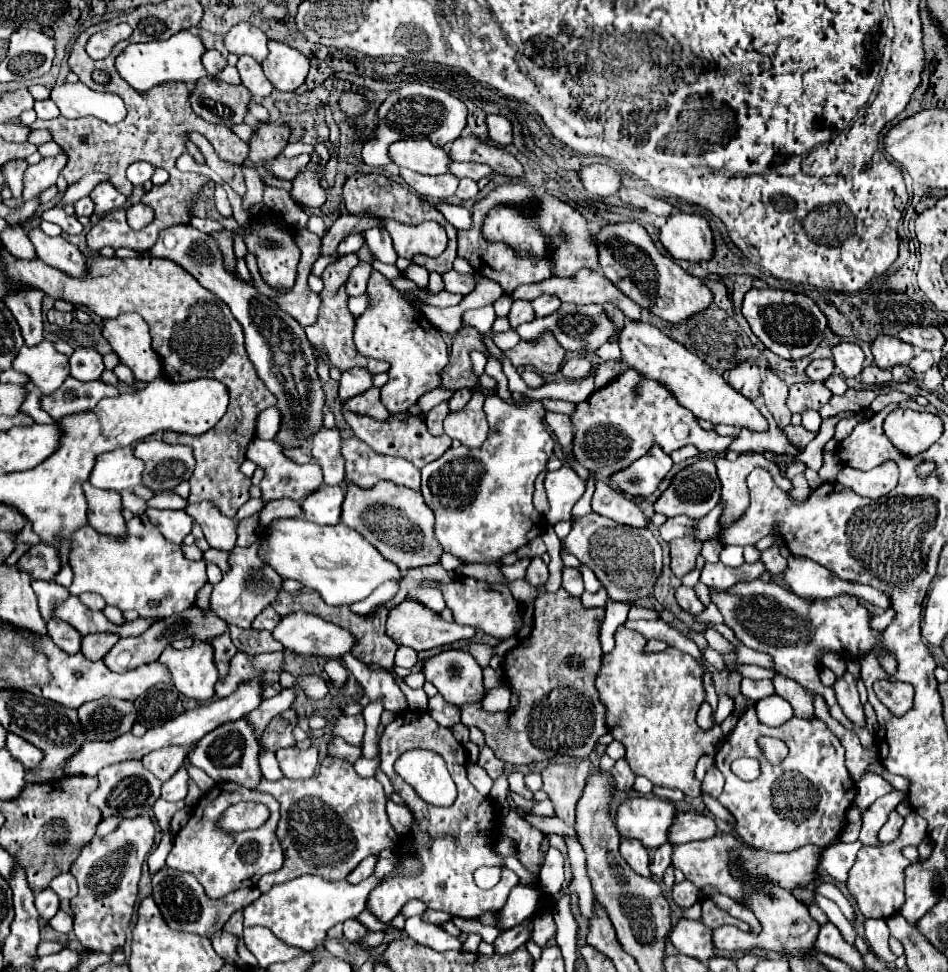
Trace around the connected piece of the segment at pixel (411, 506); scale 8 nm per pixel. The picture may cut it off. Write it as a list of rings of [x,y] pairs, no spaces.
[[[389,480],[379,482],[373,488],[361,490],[357,486],[347,486],[341,522],[357,530],[369,544],[373,544],[387,560],[399,566],[401,572],[417,566],[437,564],[441,560],[443,548],[439,546],[433,526],[433,510],[423,502],[423,496],[417,490],[395,486]]]

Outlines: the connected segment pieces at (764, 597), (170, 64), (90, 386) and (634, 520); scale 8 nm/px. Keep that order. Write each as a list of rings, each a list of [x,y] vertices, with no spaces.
[[[743,582],[735,584],[733,588],[719,592],[715,588],[709,588],[711,602],[719,608],[719,612],[725,618],[725,624],[735,632],[737,640],[745,644],[747,648],[767,652],[775,660],[775,670],[787,678],[797,680],[803,688],[821,694],[829,706],[829,714],[841,722],[847,730],[855,732],[863,746],[871,746],[875,738],[867,732],[867,728],[855,726],[849,722],[849,718],[843,714],[841,706],[837,704],[837,698],[831,688],[825,688],[819,680],[819,654],[825,648],[835,650],[843,658],[857,658],[867,652],[877,652],[883,668],[889,674],[895,674],[895,658],[887,654],[885,648],[877,650],[877,638],[879,632],[869,628],[869,612],[855,596],[837,596],[829,600],[815,600],[813,604],[807,604],[801,596],[773,584],[773,582]]]
[[[181,30],[169,40],[153,40],[147,44],[129,44],[125,52],[115,60],[115,66],[123,80],[127,80],[135,90],[145,92],[161,82],[185,82],[195,84],[207,72],[201,64],[201,56],[205,54],[205,44],[199,36],[189,30]]]
[[[69,376],[55,394],[41,396],[41,408],[51,418],[63,418],[67,414],[93,410],[105,396],[119,396],[119,390],[103,382],[79,382]]]
[[[599,480],[595,482],[595,494],[593,494],[591,506],[593,506],[593,512],[607,516],[619,524],[627,524],[635,528],[647,526],[647,518],[641,512],[641,508],[631,500],[627,500],[621,492],[615,492],[613,488],[609,488],[605,482],[599,482]]]

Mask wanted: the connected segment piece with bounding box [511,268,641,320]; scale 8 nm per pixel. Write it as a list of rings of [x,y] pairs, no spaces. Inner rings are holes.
[[[579,270],[579,274],[575,274],[575,278],[551,278],[547,282],[543,282],[541,286],[539,284],[531,284],[531,286],[519,286],[519,290],[515,290],[511,296],[513,300],[515,298],[521,298],[521,300],[531,300],[531,298],[537,298],[539,294],[555,294],[559,298],[563,298],[563,302],[573,302],[573,304],[613,304],[617,306],[619,310],[623,310],[623,314],[631,320],[639,320],[641,318],[641,306],[637,302],[633,302],[631,298],[627,298],[615,284],[611,284],[609,278],[605,278],[599,270]]]

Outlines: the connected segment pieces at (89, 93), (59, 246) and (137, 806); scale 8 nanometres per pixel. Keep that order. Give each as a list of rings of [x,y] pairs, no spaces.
[[[81,82],[57,84],[51,90],[51,98],[65,118],[95,116],[107,124],[117,124],[125,118],[125,106],[119,96],[109,92],[95,92]]]
[[[39,226],[29,228],[27,234],[29,234],[31,244],[35,246],[37,258],[41,258],[45,264],[59,268],[61,272],[69,272],[71,276],[85,274],[83,254],[77,250],[75,244],[67,242],[63,236],[51,238]]]
[[[139,760],[119,762],[115,766],[105,766],[99,772],[99,788],[91,794],[91,804],[101,810],[103,818],[115,814],[121,814],[123,818],[133,818],[151,812],[155,800],[159,798],[159,792],[161,792],[159,778],[155,778]]]

